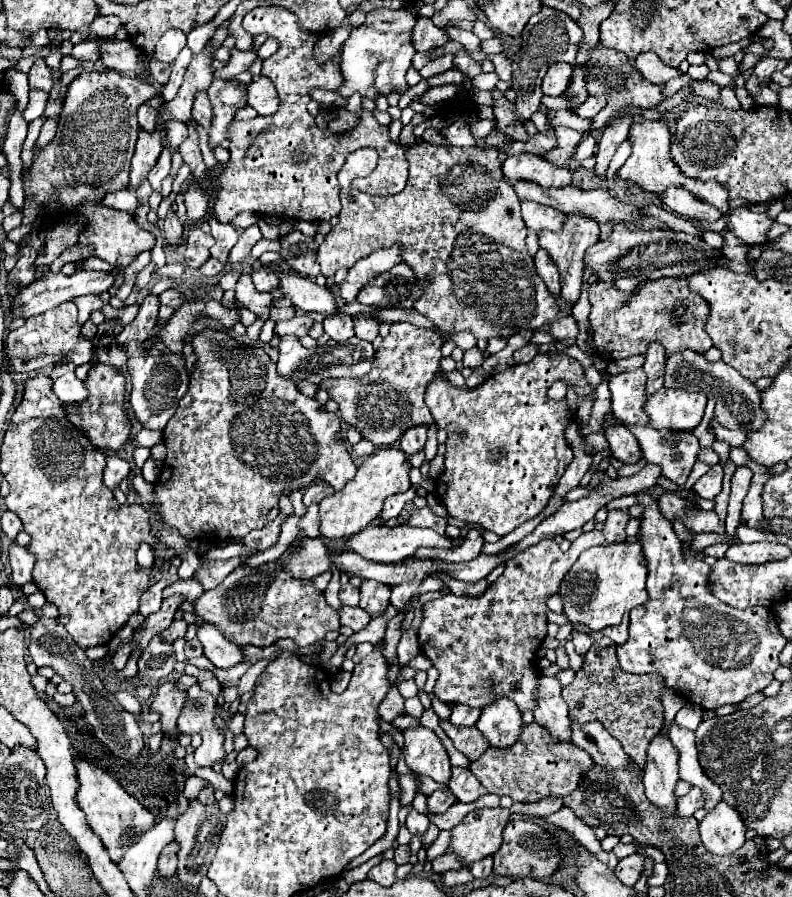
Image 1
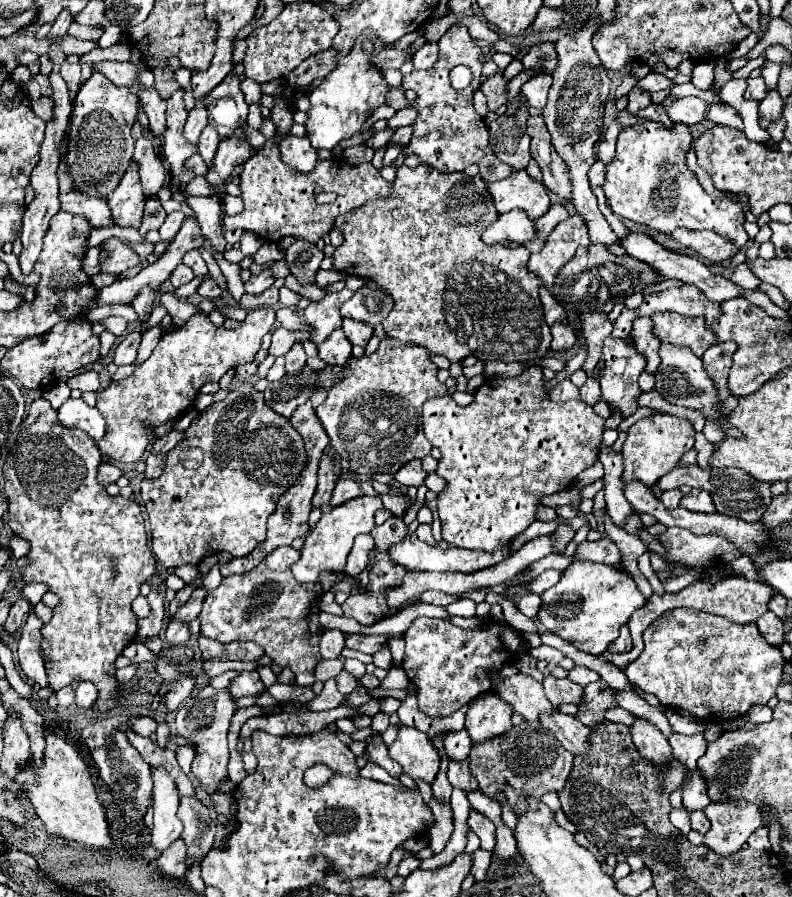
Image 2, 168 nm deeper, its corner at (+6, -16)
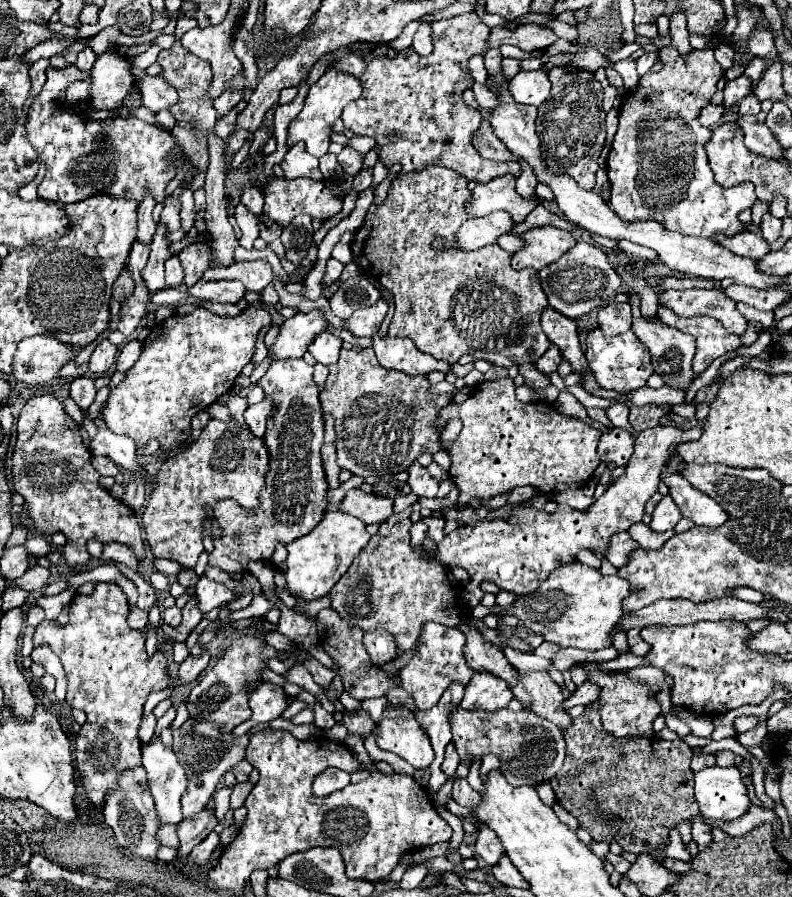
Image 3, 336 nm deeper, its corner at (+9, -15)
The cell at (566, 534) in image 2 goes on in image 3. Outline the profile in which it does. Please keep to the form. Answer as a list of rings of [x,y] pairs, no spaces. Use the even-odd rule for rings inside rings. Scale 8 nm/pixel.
[[[662,425],[640,431],[634,445],[636,451],[630,457],[630,463],[626,465],[626,473],[616,481],[612,481],[612,485],[604,491],[604,495],[596,499],[592,507],[586,511],[576,509],[572,511],[570,507],[564,505],[558,505],[558,509],[552,515],[534,509],[516,511],[506,519],[488,519],[480,521],[474,527],[452,531],[450,535],[444,537],[440,545],[436,545],[434,553],[424,551],[426,539],[424,523],[416,521],[410,527],[410,545],[416,551],[422,549],[422,553],[426,553],[430,561],[438,561],[446,569],[462,567],[470,575],[470,581],[464,588],[465,599],[470,607],[480,604],[485,595],[480,588],[482,581],[490,581],[500,589],[512,591],[516,595],[534,593],[556,567],[572,563],[580,549],[598,549],[600,553],[604,553],[610,535],[626,531],[630,525],[640,523],[648,499],[658,491],[660,473],[666,459],[670,459],[672,455],[670,453],[672,447],[686,441],[694,441],[700,437],[700,433],[702,433],[700,427],[682,431],[676,427],[662,427]]]

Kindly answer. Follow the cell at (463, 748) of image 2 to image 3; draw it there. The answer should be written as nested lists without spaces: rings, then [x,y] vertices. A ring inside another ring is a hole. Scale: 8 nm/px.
[[[448,743],[448,747],[446,747],[446,759],[444,759],[444,763],[442,763],[442,771],[444,771],[446,775],[454,775],[458,763],[460,763],[458,751],[456,751],[454,743]]]

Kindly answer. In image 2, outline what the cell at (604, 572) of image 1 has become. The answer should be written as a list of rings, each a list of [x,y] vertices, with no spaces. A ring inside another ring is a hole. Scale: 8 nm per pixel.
[[[573,562],[565,572],[561,572],[561,580],[541,594],[537,620],[577,650],[599,656],[617,640],[619,628],[627,624],[631,614],[643,606],[645,598],[627,572],[605,564]]]

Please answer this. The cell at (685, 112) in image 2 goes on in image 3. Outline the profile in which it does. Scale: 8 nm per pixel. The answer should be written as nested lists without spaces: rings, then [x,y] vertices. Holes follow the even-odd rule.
[[[708,103],[708,105],[700,111],[698,121],[700,121],[704,127],[714,127],[714,125],[720,121],[722,113],[724,113],[724,107],[722,107],[722,105],[712,105],[712,103]]]

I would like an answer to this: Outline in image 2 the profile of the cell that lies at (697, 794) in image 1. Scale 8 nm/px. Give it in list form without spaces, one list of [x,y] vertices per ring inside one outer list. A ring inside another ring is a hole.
[[[695,768],[689,776],[689,782],[683,786],[683,804],[687,810],[703,810],[709,804],[707,782],[699,768]]]

